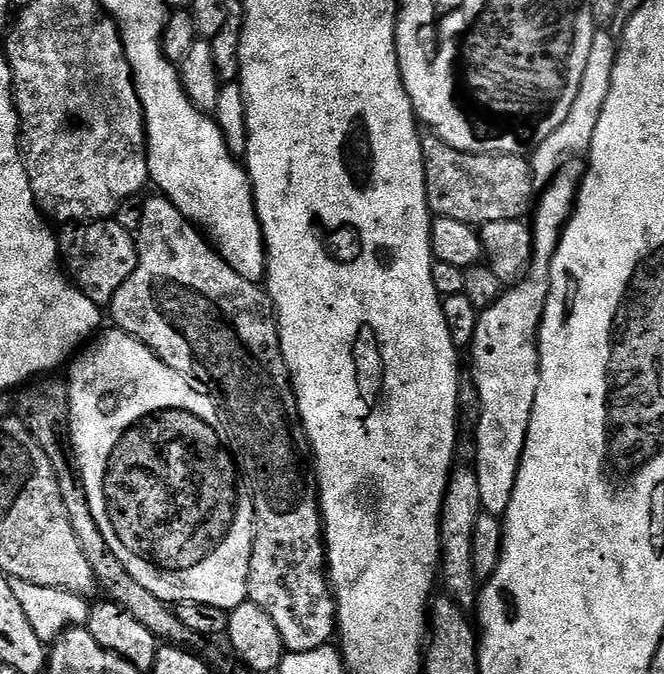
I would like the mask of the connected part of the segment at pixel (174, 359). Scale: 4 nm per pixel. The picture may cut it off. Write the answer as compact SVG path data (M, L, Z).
M159 194L150 195L144 201L142 210L142 226L139 232L134 236L136 250L138 252L138 266L122 286L118 286L118 294L114 294L110 305L112 311L112 320L119 331L130 334L135 340L141 340L154 355L166 366L178 370L182 375L187 376L189 380L197 385L203 386L209 393L218 397L227 419L240 431L240 440L244 443L244 448L248 451L248 460L252 463L252 469L246 472L246 476L252 479L250 491L256 506L256 537L252 547L252 557L250 558L250 574L248 575L248 599L252 600L270 618L274 621L274 626L278 626L278 632L282 634L284 647L289 652L305 652L306 650L318 650L329 643L328 640L337 635L336 630L336 597L332 594L332 586L328 579L328 554L324 547L324 522L320 509L320 498L317 489L313 487L314 468L309 461L312 460L312 448L308 444L308 435L304 429L304 423L298 410L296 401L296 392L292 389L292 379L288 373L288 367L284 361L283 348L280 345L280 322L276 319L276 307L272 305L272 299L269 298L267 291L257 281L242 278L238 270L234 270L227 264L215 247L206 239L205 233L197 228L191 220L187 220L164 196Z

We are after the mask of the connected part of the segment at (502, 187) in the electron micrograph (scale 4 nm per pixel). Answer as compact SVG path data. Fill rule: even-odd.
M435 134L423 137L422 154L428 207L436 216L482 226L486 222L519 220L529 215L538 189L531 163L525 157L463 152L450 147Z

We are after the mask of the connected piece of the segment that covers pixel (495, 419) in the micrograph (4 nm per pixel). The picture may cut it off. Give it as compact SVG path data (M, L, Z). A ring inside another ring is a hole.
M576 162L564 164L548 187L539 193L534 204L534 215L530 220L534 245L532 267L528 269L528 274L523 280L511 285L507 290L501 291L498 302L494 302L481 311L478 318L478 330L470 345L472 364L480 371L477 376L474 376L474 383L482 402L481 422L476 427L474 467L478 478L478 491L482 494L482 506L484 512L490 516L503 517L505 510L510 506L510 498L514 498L514 486L518 478L522 450L526 442L536 395L540 389L540 345L538 337L540 323L544 318L546 302L548 301L548 276L552 267L552 256L555 255L556 248L559 247L561 237L564 234L564 228L567 227L568 220L572 217L582 181L581 165L579 168L574 163Z

